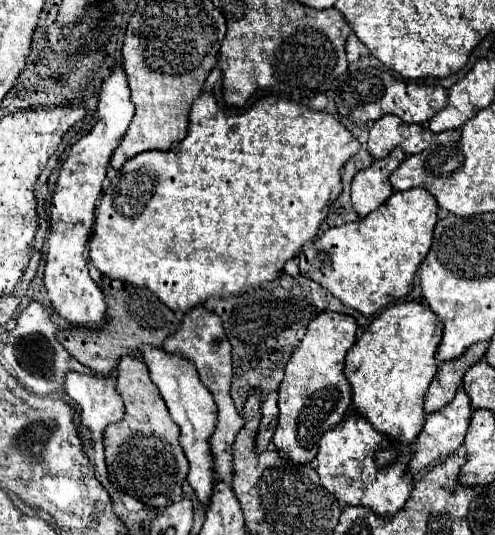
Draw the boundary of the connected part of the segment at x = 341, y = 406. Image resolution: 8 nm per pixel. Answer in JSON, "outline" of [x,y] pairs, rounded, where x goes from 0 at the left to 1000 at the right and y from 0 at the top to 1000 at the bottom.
{"outline":[[[646,583],[626,598],[618,628],[606,636],[574,692],[574,710],[562,729],[566,778],[554,807],[554,834],[566,845],[578,845],[582,860],[594,867],[630,864],[642,845],[651,807],[691,789],[695,774],[711,759],[711,725],[695,703],[695,680],[703,654],[719,639],[719,617],[723,609],[711,591]]]}

